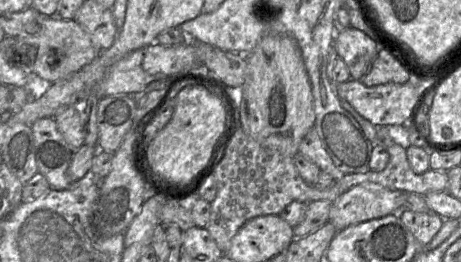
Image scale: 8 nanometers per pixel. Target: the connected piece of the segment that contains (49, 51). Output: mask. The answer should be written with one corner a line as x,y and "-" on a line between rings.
44,16
39,33
17,37
37,47
33,72
50,83
79,71
82,67
92,62
100,50
93,44
88,33
75,19
65,20
59,16

